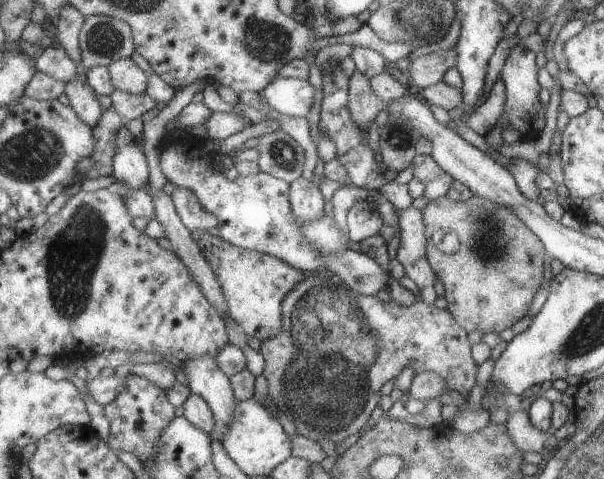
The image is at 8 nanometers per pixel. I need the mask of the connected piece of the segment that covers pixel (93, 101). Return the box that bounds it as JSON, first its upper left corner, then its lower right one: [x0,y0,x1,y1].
[65,76,105,128]

